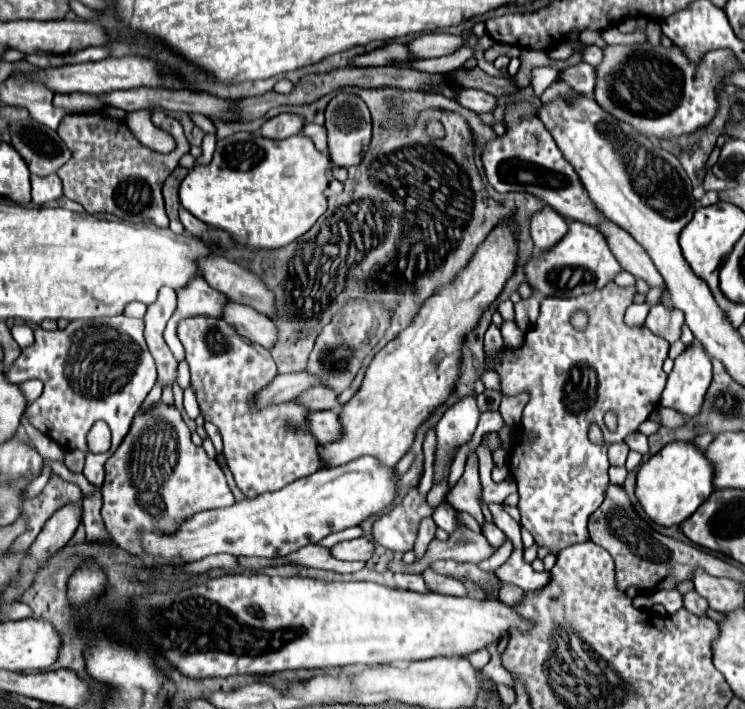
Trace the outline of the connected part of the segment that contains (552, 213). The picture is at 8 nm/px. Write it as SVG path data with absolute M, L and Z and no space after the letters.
M544 206L542 210L534 212L530 218L530 234L538 250L552 248L566 234L566 230L566 220L550 206Z

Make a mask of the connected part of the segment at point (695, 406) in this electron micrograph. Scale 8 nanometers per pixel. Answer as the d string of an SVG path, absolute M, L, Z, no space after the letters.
M692 342L676 360L662 392L660 406L674 408L684 416L696 416L712 382L712 362L700 342Z

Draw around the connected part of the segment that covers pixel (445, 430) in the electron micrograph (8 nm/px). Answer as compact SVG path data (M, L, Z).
M464 396L444 412L440 422L436 424L438 450L434 462L434 482L438 482L448 472L446 462L450 458L450 452L460 444L470 442L478 418L480 418L480 408L476 396Z

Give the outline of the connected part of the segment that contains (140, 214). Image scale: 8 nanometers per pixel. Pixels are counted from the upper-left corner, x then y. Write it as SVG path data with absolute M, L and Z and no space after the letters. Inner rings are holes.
M154 110L154 124L174 136L174 140L176 140L176 150L174 152L158 154L158 152L142 146L132 136L126 122L122 122L122 124L116 122L116 120L108 122L100 114L70 114L70 116L66 116L62 120L62 124L58 126L58 136L72 150L72 160L68 160L68 164L64 164L58 170L58 176L60 176L62 186L64 186L64 196L82 204L88 214L114 214L114 216L118 216L122 220L128 220L128 222L150 222L150 224L156 224L160 228L168 228L168 216L166 216L164 200L162 200L162 184L168 178L168 174L178 166L180 156L190 150L190 144L188 144L188 140L184 140L184 132L182 132L178 120L166 116L164 112ZM86 136L102 136L102 138L96 138L96 140L92 140L92 144L90 142L86 144ZM76 152L92 152L92 170L86 176L84 176L84 170L82 170L82 174L76 170Z

